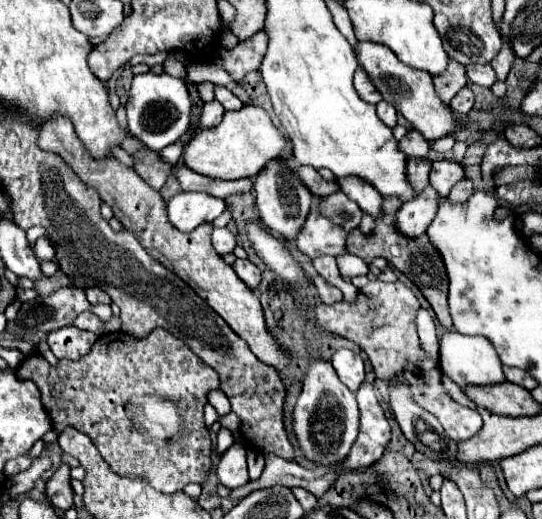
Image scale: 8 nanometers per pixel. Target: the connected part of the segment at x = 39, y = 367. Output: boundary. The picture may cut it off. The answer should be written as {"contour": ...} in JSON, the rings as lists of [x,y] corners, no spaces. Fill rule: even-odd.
{"contour":[[[157,327],[145,339],[123,331],[101,335],[85,357],[79,361],[61,359],[55,367],[39,353],[33,353],[21,361],[17,377],[31,379],[39,387],[43,409],[57,435],[67,427],[85,433],[119,475],[145,477],[161,493],[175,493],[187,483],[203,485],[207,481],[211,439],[203,421],[203,405],[207,403],[209,391],[219,389],[219,375],[169,331]],[[151,393],[167,393],[179,405],[179,415],[185,423],[181,441],[157,443],[143,439],[137,431],[137,414],[134,417],[133,409],[137,413],[141,397]],[[197,451],[199,457],[193,457]]]}

